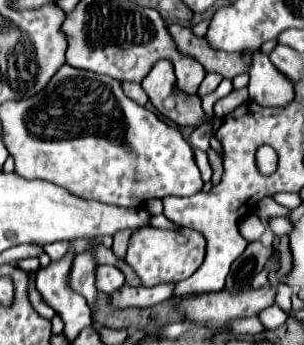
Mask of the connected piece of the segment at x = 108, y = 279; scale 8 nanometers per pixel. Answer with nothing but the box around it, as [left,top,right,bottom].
[96,266,124,294]

